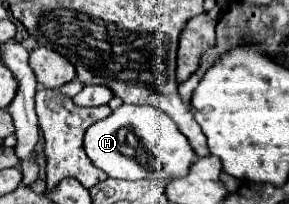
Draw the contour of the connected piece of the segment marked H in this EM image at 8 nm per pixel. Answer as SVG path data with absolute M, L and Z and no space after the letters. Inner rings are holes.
M120 106L108 118L92 124L84 138L84 148L94 166L112 178L122 180L164 180L182 178L188 174L196 154L188 138L176 124L152 106Z

